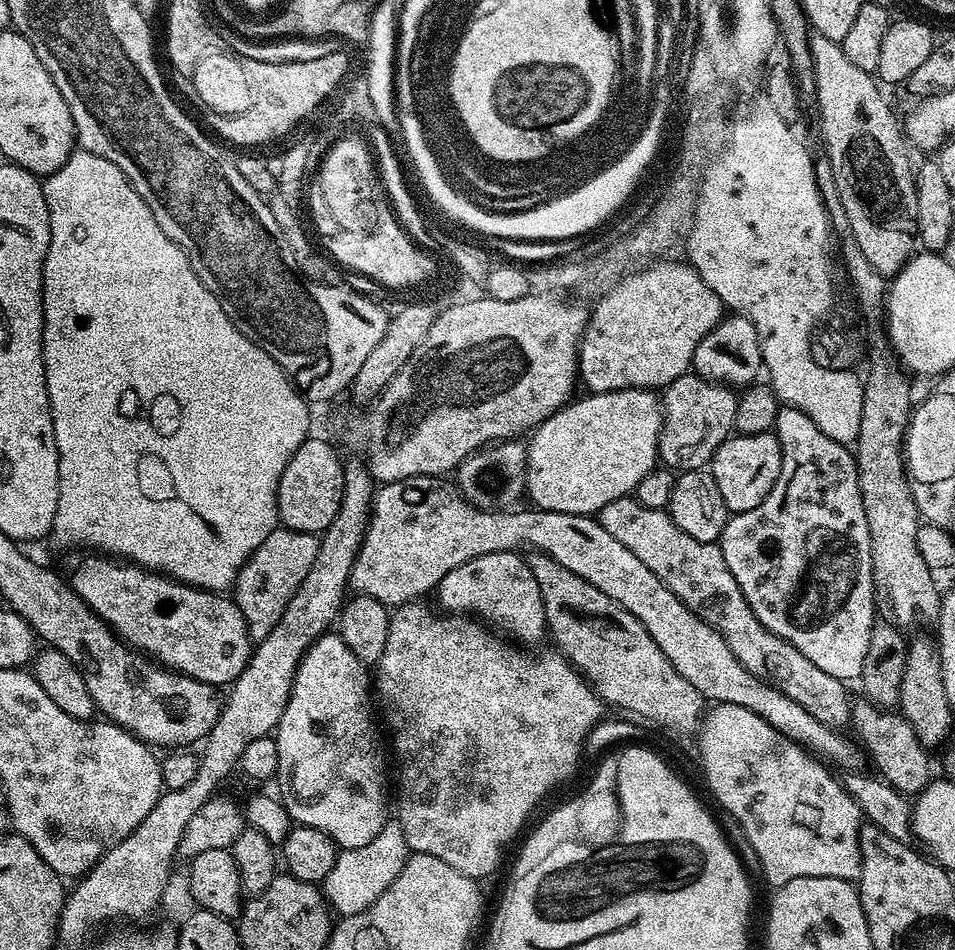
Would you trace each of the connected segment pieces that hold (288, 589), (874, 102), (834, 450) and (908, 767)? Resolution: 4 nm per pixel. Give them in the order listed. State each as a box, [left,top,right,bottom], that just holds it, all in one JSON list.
[[234,526,319,642],[808,34,918,278],[718,407,878,682],[851,702,934,798]]

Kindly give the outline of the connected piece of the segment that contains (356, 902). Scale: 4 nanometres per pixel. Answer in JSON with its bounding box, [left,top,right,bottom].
[322,822,409,918]

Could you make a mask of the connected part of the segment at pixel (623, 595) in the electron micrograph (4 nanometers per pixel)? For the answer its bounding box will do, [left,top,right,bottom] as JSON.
[348,476,862,770]

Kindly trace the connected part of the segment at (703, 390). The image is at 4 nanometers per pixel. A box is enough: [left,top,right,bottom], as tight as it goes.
[658,374,738,474]

